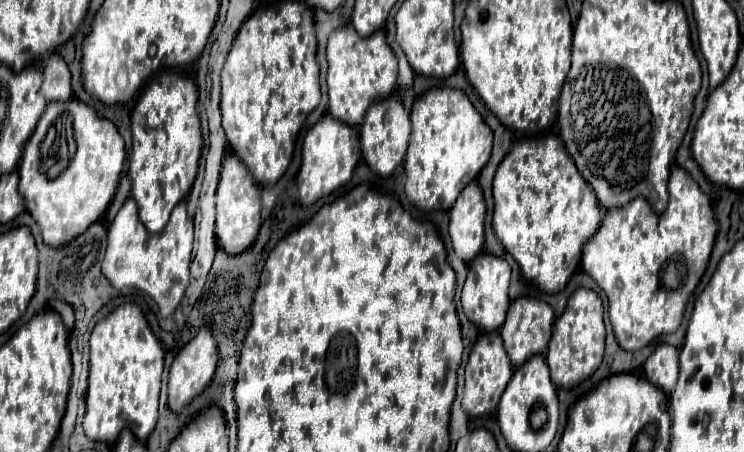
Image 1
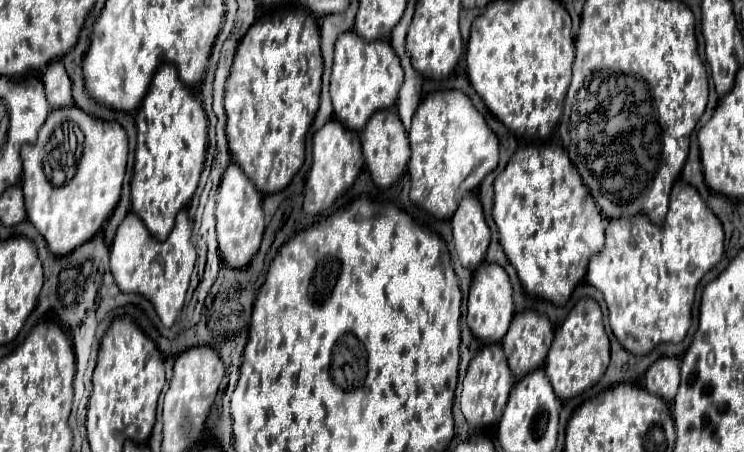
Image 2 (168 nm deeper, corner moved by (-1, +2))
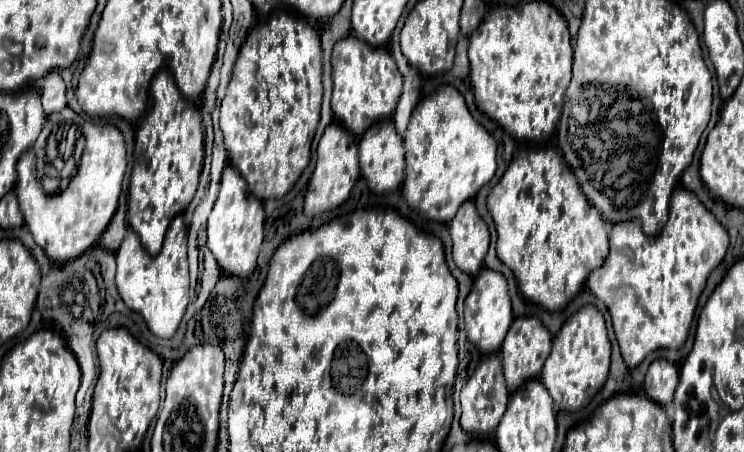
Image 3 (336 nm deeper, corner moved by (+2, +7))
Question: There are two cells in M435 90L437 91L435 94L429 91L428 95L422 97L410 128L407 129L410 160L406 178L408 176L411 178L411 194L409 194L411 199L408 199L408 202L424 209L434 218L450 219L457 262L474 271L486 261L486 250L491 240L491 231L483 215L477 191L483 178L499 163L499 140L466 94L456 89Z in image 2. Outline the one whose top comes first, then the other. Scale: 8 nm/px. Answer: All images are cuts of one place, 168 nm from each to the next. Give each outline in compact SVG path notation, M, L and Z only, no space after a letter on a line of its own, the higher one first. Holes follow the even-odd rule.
M456 89L429 91L422 97L407 129L410 143L410 160L406 178L411 178L411 194L408 202L424 209L437 219L451 219L466 192L478 191L483 178L499 163L499 140L489 128L482 114L473 106L466 94Z
M476 191L464 194L450 222L457 262L468 270L476 270L486 261L491 240L491 231Z

